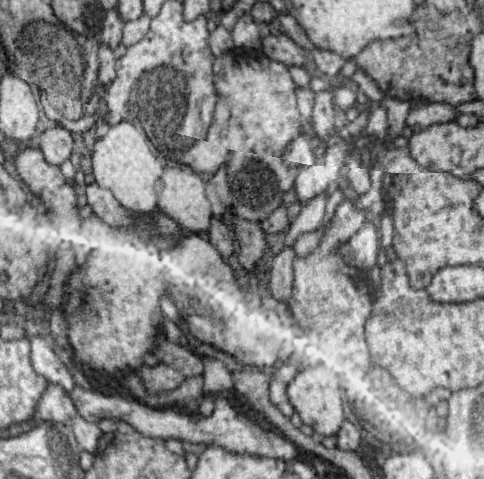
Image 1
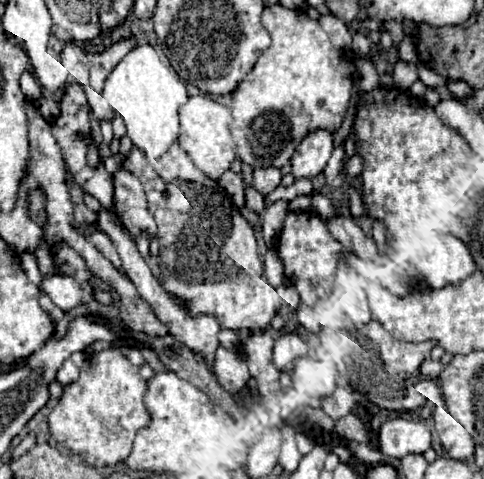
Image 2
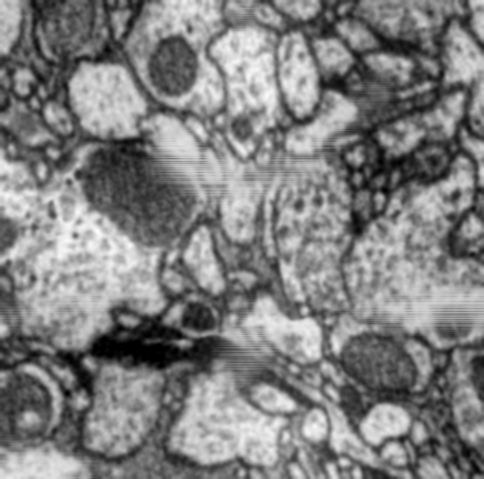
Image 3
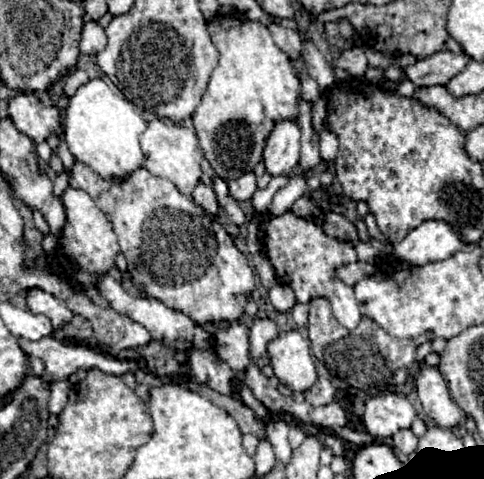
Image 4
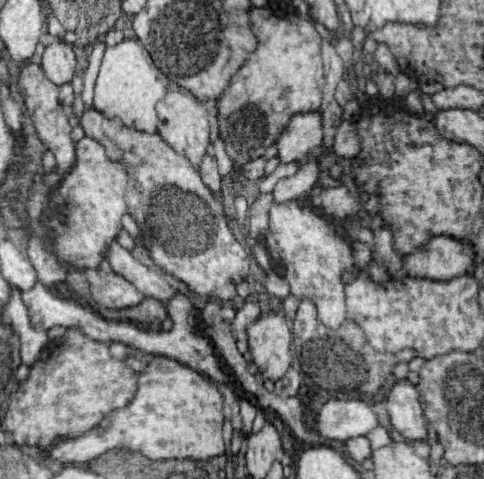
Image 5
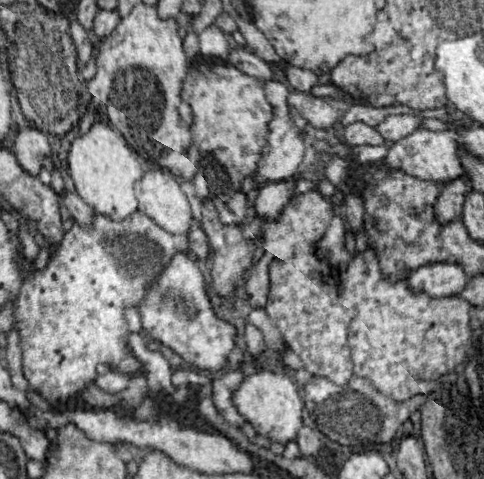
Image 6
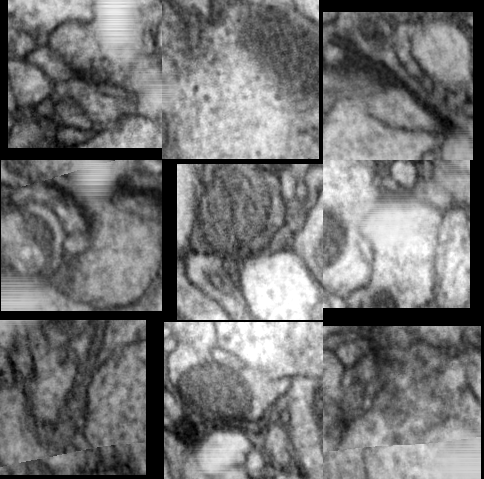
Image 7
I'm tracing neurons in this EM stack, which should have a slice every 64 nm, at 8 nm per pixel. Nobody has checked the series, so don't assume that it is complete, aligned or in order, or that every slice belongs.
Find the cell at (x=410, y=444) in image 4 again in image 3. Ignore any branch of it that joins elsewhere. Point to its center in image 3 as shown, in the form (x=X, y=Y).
(x=394, y=453)

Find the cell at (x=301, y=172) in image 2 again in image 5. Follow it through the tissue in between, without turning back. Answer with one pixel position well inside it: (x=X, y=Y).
(x=304, y=134)

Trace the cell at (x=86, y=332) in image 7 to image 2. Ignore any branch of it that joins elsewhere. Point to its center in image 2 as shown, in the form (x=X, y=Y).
(x=266, y=180)

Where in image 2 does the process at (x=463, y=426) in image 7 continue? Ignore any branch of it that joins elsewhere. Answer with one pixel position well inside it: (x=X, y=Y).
(x=444, y=260)

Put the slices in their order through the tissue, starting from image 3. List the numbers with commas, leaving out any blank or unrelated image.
3, 7, 6, 1, 5, 4, 2

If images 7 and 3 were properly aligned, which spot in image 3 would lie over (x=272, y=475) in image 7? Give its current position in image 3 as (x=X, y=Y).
(x=438, y=451)

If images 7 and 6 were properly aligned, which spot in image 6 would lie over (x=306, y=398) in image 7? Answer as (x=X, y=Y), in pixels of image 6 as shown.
(x=436, y=414)

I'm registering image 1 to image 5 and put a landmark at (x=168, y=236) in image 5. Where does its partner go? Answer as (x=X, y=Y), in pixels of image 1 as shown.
(x=203, y=314)

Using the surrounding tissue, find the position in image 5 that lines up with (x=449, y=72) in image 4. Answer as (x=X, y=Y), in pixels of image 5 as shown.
(x=477, y=105)

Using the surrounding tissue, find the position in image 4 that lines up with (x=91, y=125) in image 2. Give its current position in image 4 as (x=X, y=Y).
(x=33, y=157)

